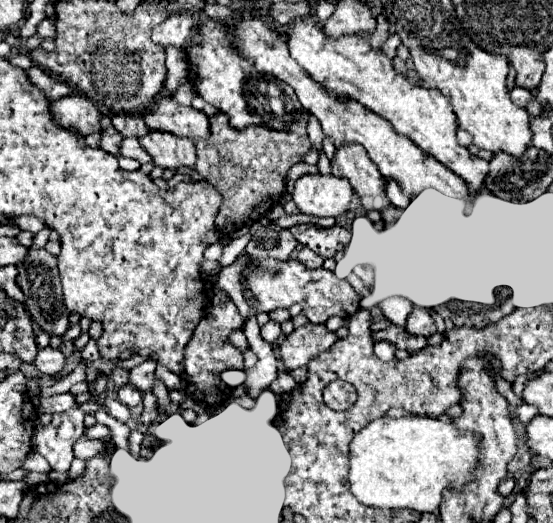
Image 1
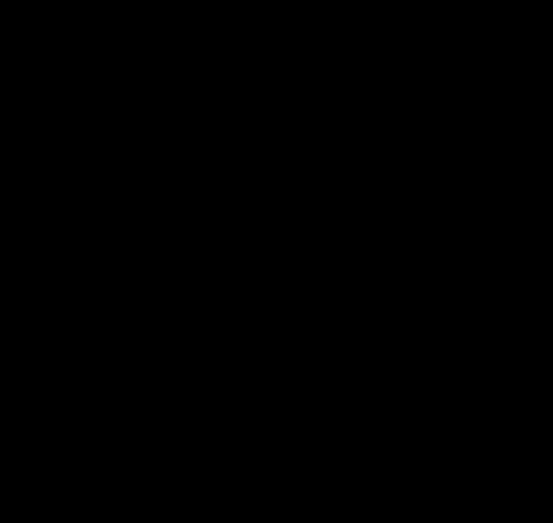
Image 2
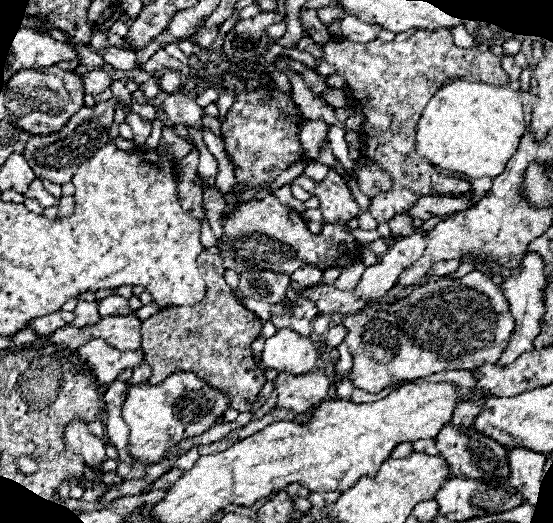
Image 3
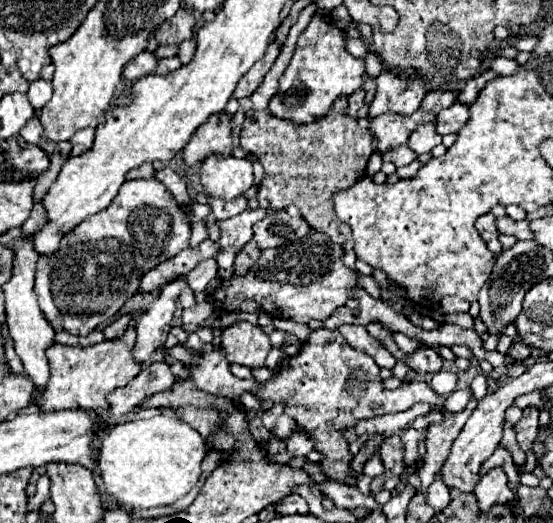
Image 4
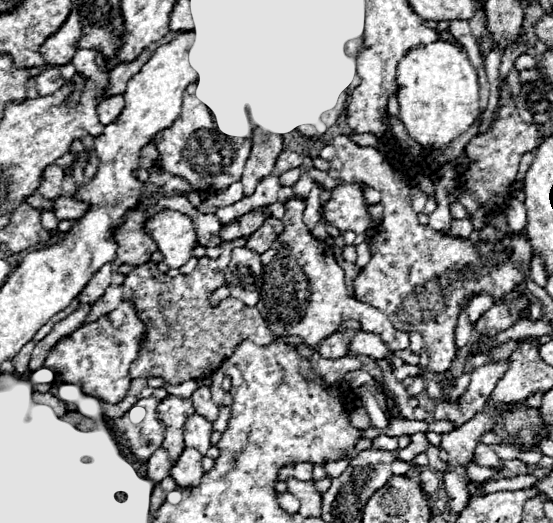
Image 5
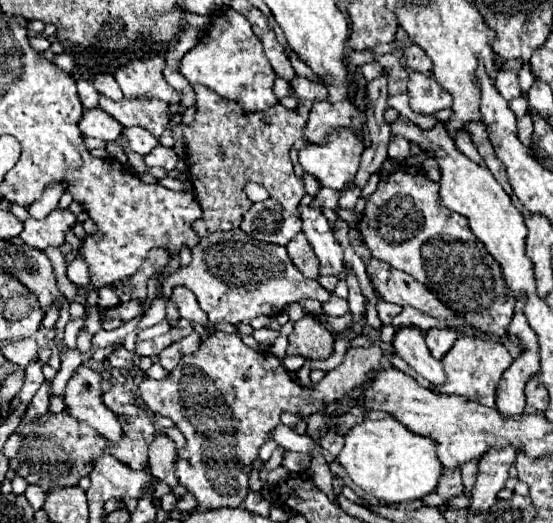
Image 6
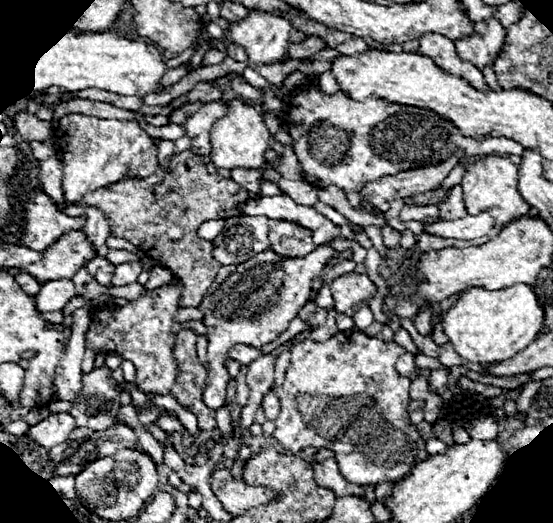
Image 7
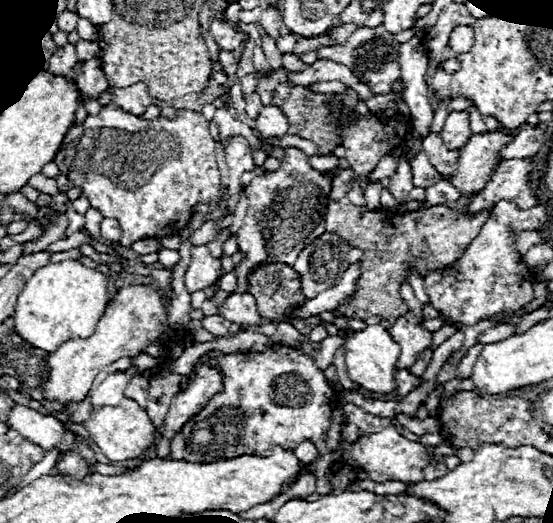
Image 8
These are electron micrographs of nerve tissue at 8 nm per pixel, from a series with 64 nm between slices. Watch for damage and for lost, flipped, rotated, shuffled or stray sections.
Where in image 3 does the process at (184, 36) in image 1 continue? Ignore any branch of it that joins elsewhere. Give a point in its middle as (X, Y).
(79, 437)

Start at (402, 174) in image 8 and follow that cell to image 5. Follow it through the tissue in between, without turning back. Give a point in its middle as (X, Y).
(204, 404)

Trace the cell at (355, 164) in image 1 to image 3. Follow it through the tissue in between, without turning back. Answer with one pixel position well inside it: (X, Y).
(298, 392)

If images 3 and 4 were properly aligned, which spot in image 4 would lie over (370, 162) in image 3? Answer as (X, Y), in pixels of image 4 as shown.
(229, 391)

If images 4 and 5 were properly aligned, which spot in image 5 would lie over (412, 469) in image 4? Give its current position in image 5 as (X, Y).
(512, 339)

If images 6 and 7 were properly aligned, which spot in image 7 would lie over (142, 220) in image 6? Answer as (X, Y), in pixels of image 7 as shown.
(153, 328)

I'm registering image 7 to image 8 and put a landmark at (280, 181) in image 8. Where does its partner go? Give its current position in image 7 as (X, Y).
(236, 332)

